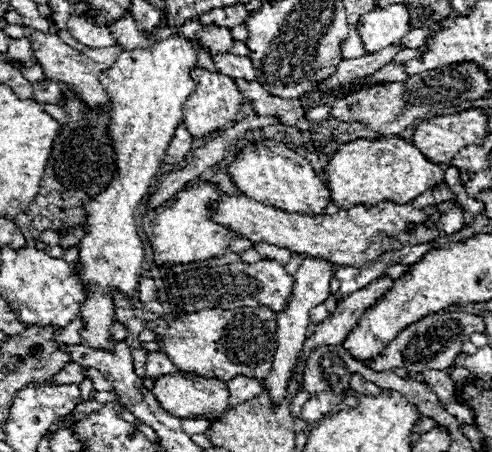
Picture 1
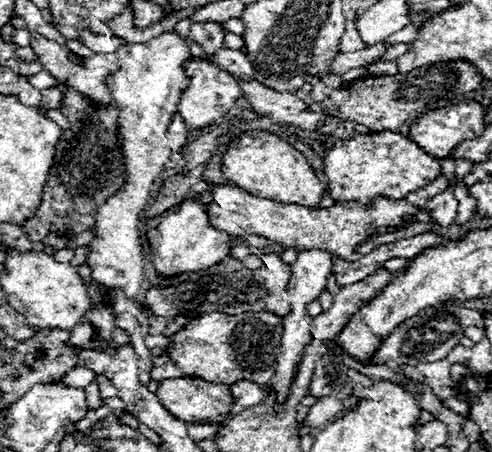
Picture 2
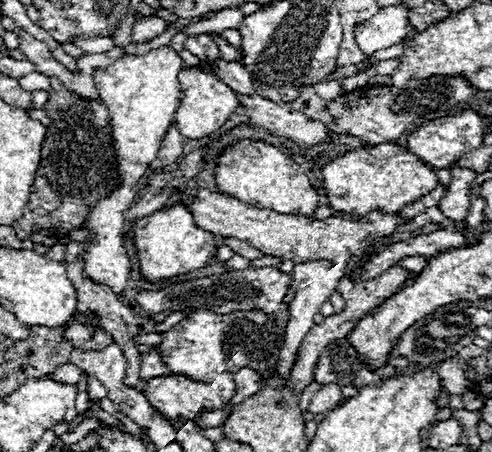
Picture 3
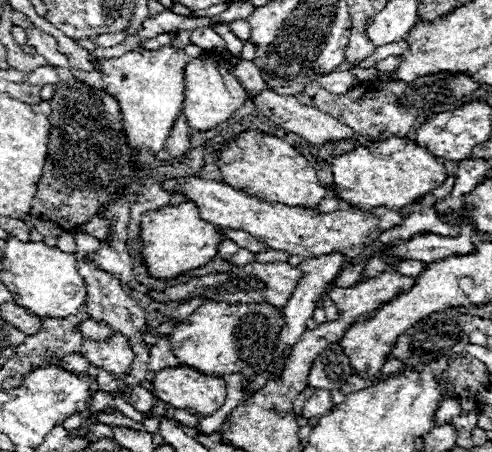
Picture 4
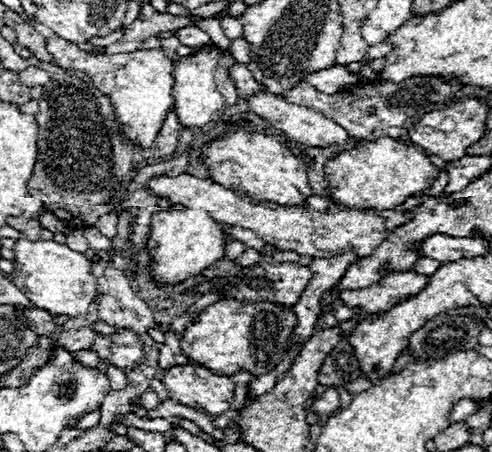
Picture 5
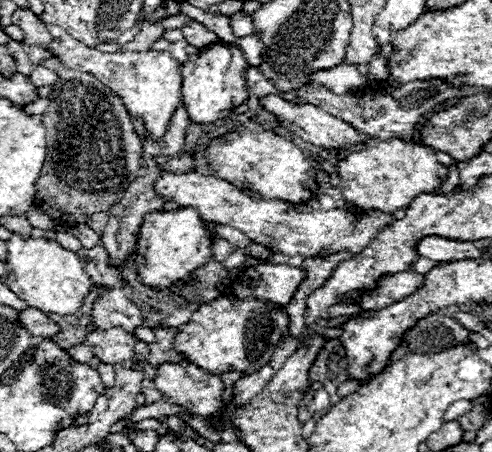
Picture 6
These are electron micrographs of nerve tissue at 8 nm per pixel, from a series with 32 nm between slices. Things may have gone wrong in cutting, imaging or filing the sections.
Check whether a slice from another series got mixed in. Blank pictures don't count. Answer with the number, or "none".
none

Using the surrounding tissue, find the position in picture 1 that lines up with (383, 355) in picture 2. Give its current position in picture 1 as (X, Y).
(388, 361)

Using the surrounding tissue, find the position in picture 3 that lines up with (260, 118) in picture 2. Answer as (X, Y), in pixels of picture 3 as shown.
(257, 130)

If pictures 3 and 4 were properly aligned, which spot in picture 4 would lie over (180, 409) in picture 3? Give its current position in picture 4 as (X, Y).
(188, 403)

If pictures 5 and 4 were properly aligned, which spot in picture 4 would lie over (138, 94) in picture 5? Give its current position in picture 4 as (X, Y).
(147, 94)

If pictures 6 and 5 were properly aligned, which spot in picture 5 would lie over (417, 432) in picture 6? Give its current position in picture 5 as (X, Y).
(426, 432)

